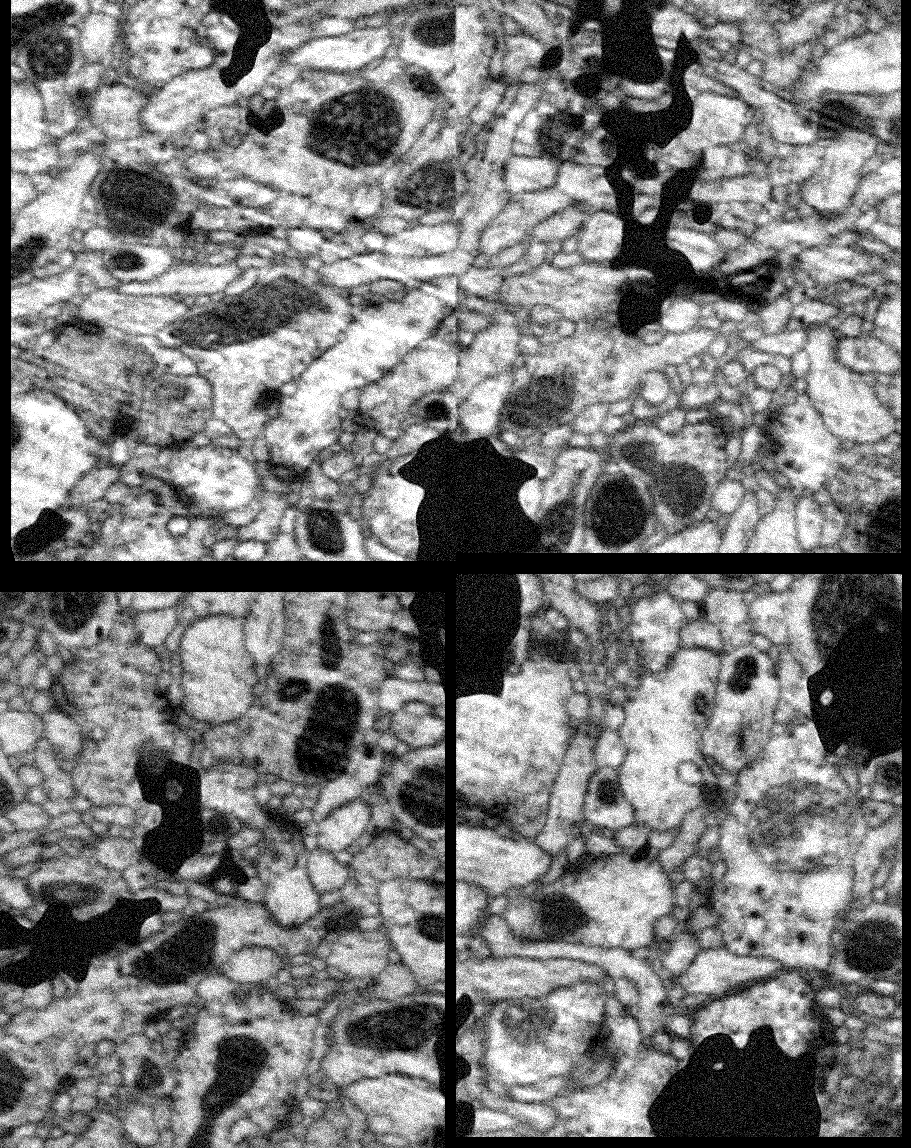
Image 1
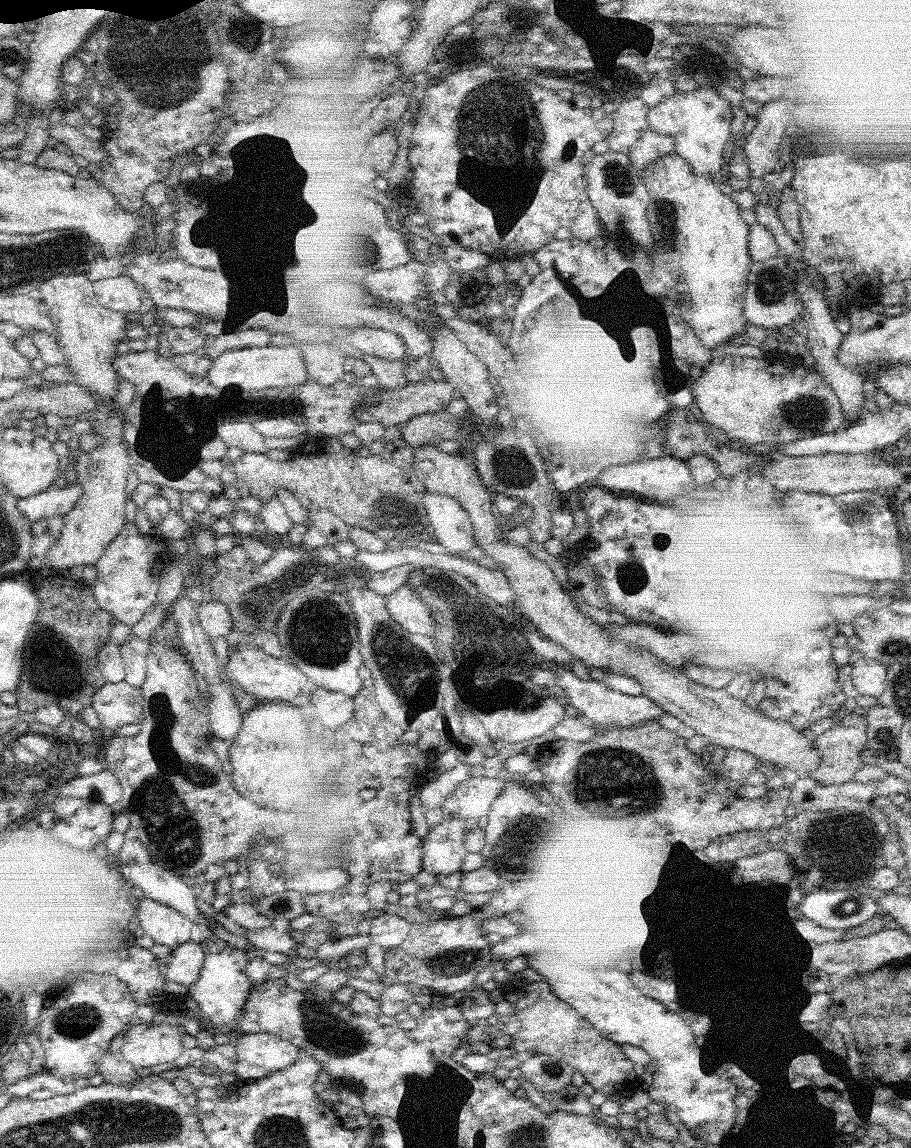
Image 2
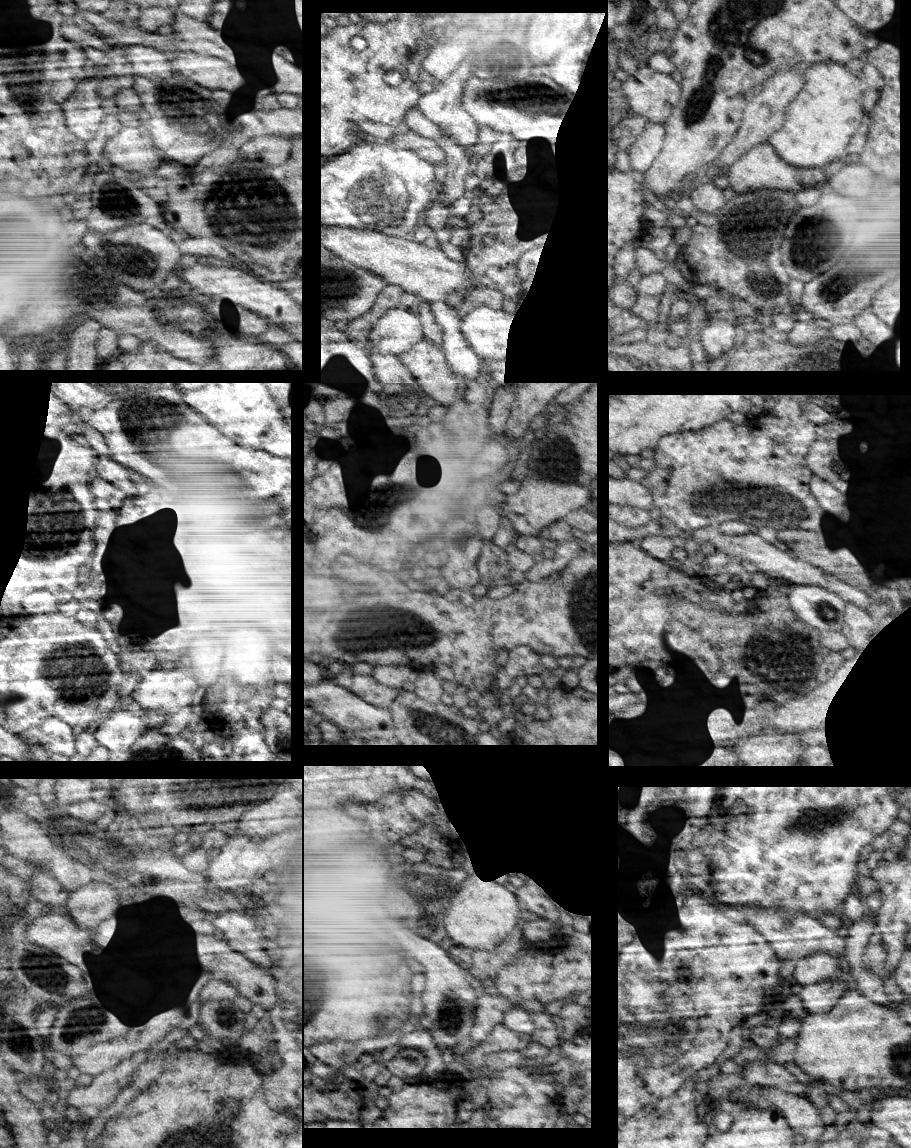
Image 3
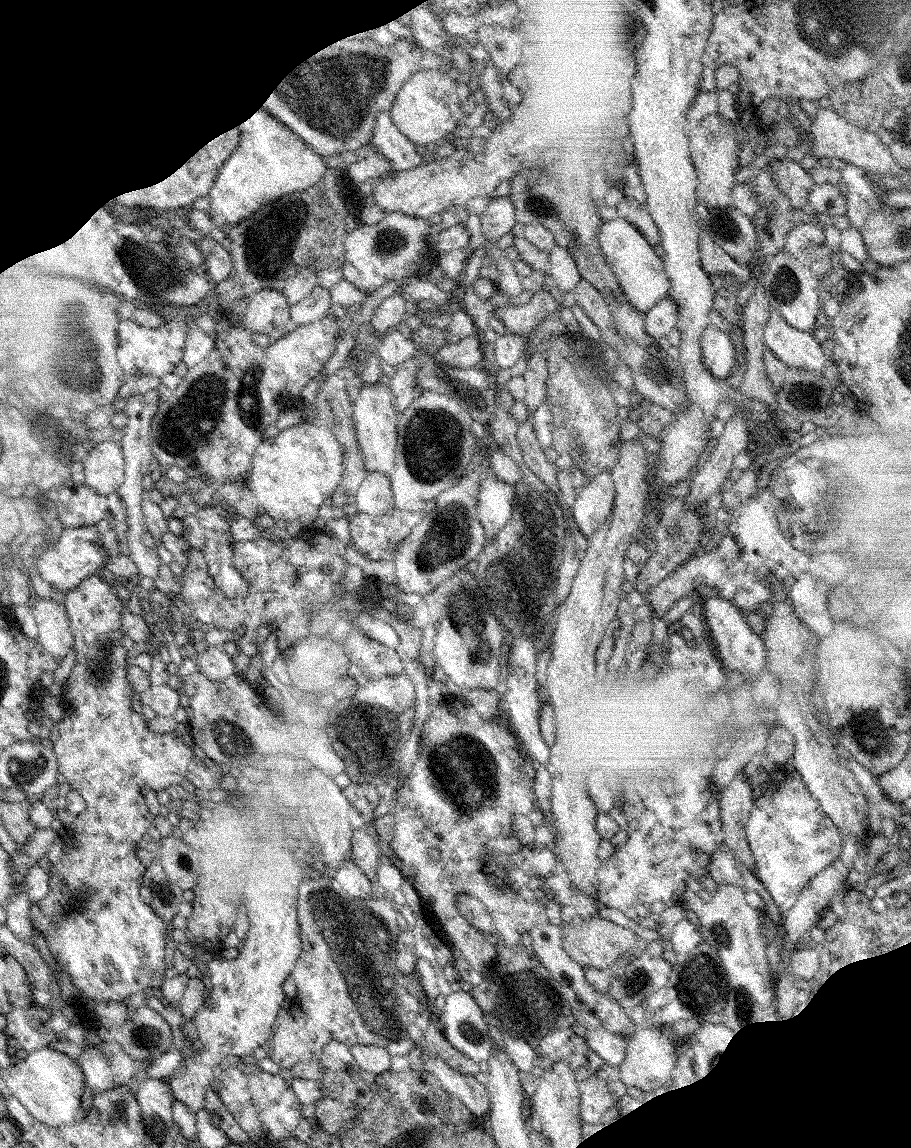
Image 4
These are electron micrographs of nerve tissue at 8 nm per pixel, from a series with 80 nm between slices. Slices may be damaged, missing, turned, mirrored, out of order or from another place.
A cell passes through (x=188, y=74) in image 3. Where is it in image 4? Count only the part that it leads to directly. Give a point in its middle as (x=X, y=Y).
(x=327, y=806)

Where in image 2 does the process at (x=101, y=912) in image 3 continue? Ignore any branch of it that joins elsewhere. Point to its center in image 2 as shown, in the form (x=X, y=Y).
(x=325, y=366)

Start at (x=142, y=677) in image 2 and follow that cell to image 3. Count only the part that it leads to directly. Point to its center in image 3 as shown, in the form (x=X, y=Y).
(x=642, y=153)

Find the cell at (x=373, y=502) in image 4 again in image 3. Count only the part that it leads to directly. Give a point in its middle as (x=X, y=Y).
(x=857, y=180)

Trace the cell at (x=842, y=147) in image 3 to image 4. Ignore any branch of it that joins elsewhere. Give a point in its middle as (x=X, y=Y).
(x=292, y=476)

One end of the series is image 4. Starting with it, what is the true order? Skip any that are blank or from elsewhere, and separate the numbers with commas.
4, 2, 1, 3

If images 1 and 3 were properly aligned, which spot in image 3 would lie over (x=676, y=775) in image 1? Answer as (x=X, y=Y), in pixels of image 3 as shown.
(x=735, y=1124)

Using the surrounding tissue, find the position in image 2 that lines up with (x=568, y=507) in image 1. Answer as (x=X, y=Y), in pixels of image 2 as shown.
(x=370, y=618)

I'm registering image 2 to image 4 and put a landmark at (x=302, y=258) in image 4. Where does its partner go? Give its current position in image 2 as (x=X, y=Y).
(x=91, y=651)

